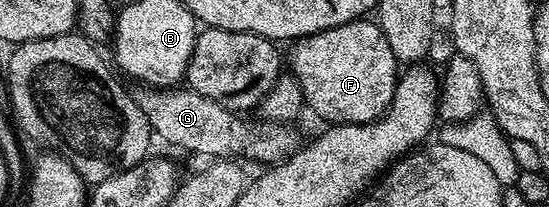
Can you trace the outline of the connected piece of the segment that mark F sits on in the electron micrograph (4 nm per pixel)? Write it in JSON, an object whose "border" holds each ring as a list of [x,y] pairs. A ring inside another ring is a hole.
{"border":[[[365,17],[362,19],[351,19],[348,23],[343,23],[338,25],[334,29],[326,29],[325,31],[319,31],[313,35],[308,35],[304,39],[297,39],[291,44],[292,47],[286,51],[286,63],[290,66],[290,73],[293,77],[300,82],[300,88],[304,94],[304,101],[307,110],[313,111],[320,119],[325,119],[325,124],[335,125],[338,123],[374,123],[377,119],[380,119],[388,112],[388,106],[390,101],[394,97],[396,92],[396,80],[398,78],[398,64],[396,58],[394,57],[394,49],[390,49],[390,41],[386,41],[386,33],[382,33],[379,22],[373,21],[371,23],[371,18]]]}

